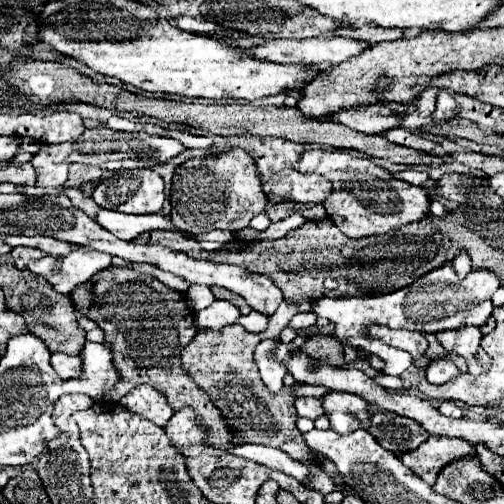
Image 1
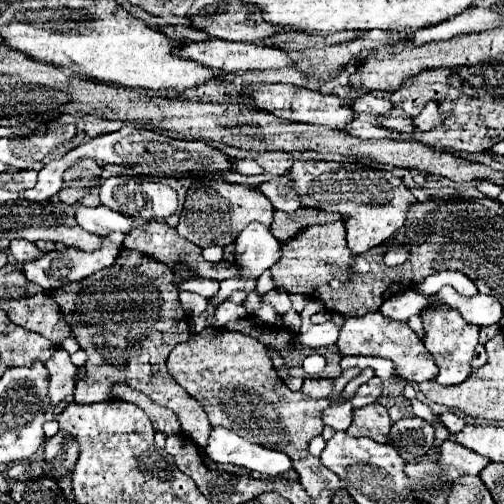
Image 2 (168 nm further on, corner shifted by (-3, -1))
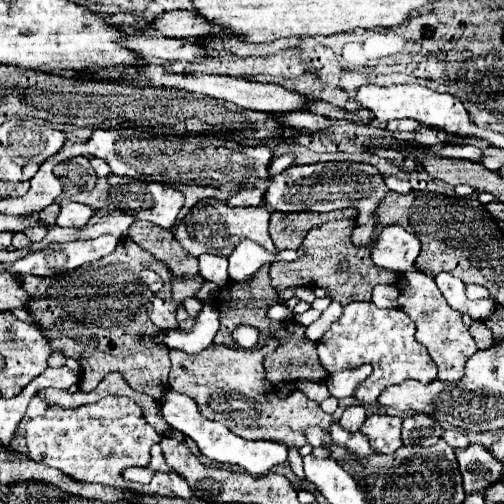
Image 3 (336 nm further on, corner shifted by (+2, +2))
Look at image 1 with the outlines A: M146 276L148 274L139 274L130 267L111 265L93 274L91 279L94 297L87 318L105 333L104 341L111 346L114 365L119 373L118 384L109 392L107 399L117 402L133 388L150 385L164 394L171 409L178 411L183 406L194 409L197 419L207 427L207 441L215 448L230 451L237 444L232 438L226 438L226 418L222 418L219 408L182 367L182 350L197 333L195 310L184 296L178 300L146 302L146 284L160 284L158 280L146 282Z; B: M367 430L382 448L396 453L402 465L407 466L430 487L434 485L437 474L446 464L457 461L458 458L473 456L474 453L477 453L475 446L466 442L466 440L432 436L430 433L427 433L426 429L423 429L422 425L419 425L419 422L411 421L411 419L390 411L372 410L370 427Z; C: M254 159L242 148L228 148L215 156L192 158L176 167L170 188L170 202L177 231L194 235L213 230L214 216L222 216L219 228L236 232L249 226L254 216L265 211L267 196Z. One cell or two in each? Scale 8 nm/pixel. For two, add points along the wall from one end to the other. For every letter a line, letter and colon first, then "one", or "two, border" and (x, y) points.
A: one
B: two, border (430, 434), (414, 449), (409, 449), (397, 455)
C: one

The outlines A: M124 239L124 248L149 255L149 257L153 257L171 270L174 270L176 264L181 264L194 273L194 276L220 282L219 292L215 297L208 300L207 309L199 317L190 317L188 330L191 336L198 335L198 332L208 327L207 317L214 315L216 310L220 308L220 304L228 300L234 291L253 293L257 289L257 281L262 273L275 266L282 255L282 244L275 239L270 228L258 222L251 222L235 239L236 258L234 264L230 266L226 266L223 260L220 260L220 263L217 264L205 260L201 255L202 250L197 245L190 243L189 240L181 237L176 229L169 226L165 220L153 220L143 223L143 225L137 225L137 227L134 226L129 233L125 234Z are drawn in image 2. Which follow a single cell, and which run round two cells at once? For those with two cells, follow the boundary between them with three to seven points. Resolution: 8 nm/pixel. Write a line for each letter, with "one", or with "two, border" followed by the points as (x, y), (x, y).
A: two, border (234, 264), (237, 267), (236, 273), (219, 281)

